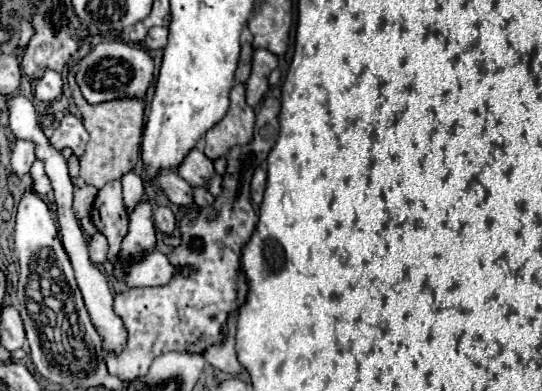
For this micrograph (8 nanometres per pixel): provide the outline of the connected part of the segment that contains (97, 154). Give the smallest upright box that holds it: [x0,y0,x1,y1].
[68,65,146,189]

